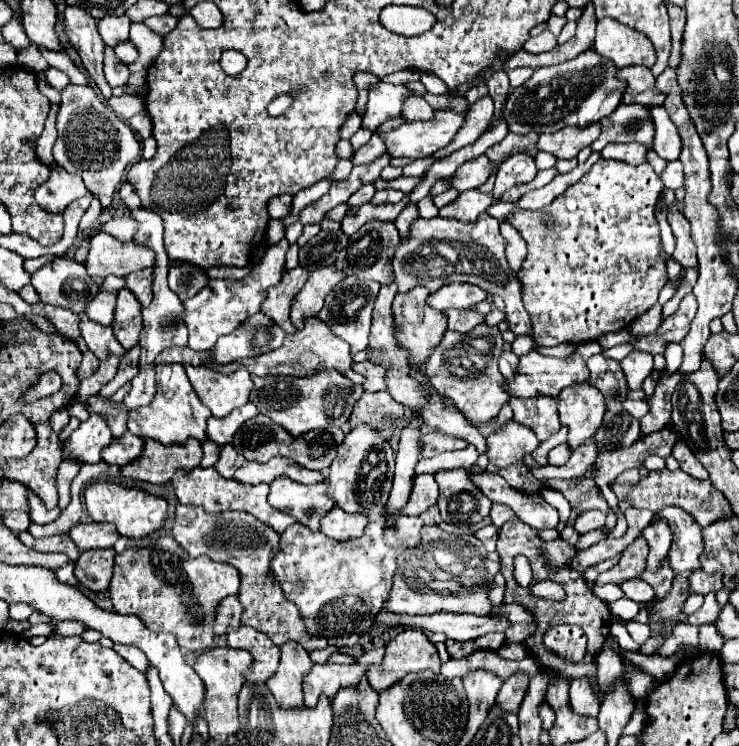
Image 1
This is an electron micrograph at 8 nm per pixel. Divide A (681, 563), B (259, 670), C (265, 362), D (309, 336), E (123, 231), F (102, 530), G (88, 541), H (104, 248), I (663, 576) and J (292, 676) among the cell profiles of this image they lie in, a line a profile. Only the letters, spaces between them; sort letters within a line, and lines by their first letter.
A
B
C D
E
F G
H
I
J

